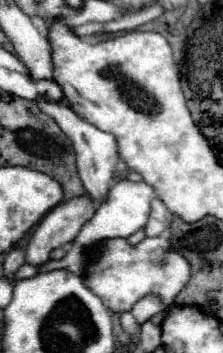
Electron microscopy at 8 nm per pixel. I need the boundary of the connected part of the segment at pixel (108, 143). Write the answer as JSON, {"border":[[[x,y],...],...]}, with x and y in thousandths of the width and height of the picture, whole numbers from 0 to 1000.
{"border":[[[170,275],[161,292],[170,292],[179,314],[224,326],[260,348],[260,360],[314,388],[341,439],[341,462],[350,462],[350,490],[359,490],[359,507],[368,507],[395,552],[413,564],[430,564],[430,569],[466,564],[466,552],[484,547],[484,530],[511,513],[520,456],[538,450],[529,428],[520,428],[520,394],[493,377],[448,371],[430,354],[395,348],[386,337],[350,331],[305,297],[278,297],[278,292],[251,292],[251,286],[215,286],[215,280],[188,280],[188,275]]]}

